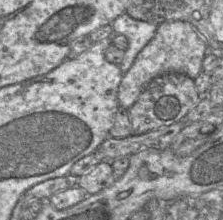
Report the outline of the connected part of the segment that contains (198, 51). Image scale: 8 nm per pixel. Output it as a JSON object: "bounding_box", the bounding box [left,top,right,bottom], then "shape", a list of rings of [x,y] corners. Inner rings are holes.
{"bounding_box":[118,20,207,109],"shape":[[[173,20],[158,24],[153,39],[138,53],[118,88],[119,106],[130,109],[144,88],[156,77],[166,73],[183,73],[195,79],[202,72],[207,43],[189,22]]]}

